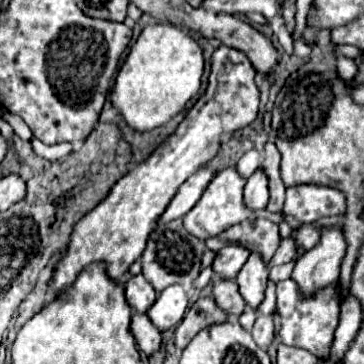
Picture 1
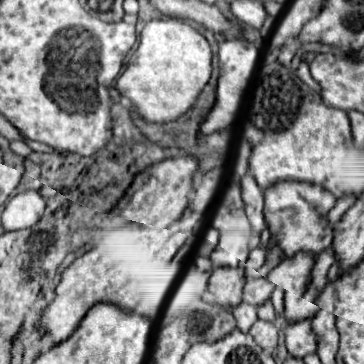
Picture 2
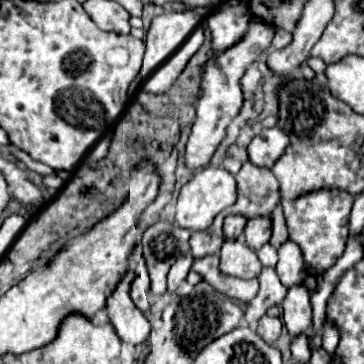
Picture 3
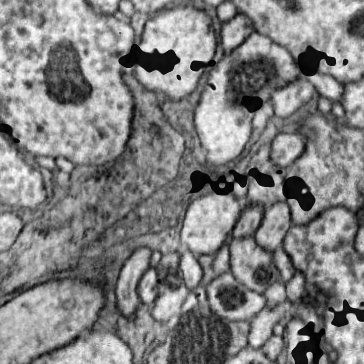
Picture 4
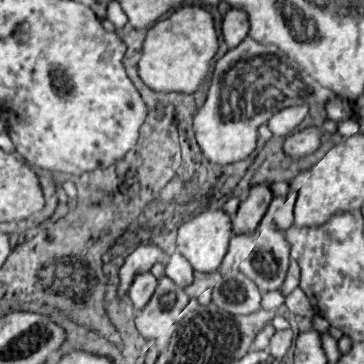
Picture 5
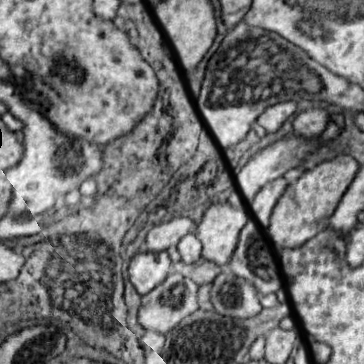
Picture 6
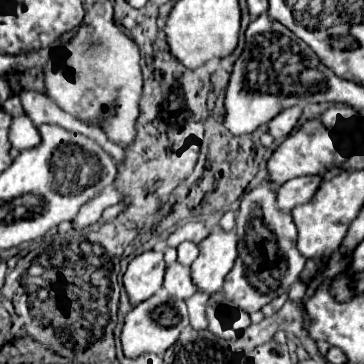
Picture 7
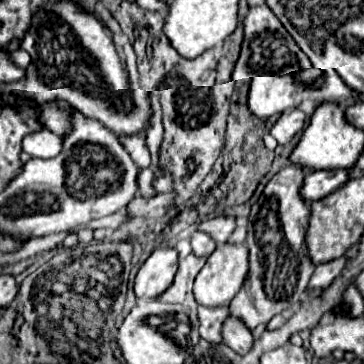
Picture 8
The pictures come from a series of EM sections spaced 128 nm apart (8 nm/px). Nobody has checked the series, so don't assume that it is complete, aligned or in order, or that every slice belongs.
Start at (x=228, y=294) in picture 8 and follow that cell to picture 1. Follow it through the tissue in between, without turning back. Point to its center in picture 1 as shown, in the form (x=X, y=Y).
(x=222, y=206)

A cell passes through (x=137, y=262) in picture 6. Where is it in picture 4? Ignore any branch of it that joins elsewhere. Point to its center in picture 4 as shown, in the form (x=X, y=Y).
(x=147, y=292)

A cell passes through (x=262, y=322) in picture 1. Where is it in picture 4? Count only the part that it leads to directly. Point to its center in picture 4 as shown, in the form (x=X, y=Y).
(x=273, y=348)

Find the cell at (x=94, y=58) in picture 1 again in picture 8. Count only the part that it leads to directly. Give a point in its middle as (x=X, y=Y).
(x=8, y=20)

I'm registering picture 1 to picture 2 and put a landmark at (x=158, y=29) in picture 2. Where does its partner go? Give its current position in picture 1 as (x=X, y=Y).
(x=156, y=29)

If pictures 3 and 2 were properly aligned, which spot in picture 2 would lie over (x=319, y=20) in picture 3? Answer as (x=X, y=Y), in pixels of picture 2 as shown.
(x=298, y=23)

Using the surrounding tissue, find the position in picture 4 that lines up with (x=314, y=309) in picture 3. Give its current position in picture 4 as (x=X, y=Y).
(x=319, y=321)

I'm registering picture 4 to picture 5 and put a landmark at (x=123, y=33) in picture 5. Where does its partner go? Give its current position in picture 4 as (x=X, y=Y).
(x=129, y=25)

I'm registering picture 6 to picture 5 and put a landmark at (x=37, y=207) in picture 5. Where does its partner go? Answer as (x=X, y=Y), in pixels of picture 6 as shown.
(x=41, y=192)

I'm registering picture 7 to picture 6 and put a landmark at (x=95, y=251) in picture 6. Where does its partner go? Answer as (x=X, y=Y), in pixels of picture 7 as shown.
(x=93, y=260)

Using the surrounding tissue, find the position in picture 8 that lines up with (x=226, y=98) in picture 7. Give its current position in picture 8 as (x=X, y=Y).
(x=236, y=98)

